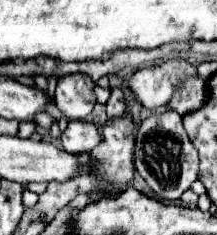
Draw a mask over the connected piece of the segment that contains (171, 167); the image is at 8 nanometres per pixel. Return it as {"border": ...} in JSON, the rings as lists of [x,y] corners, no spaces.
{"border":[[[165,109],[163,113],[149,115],[141,121],[135,145],[135,169],[159,197],[171,201],[179,199],[181,193],[199,177],[199,155],[177,111]]]}

